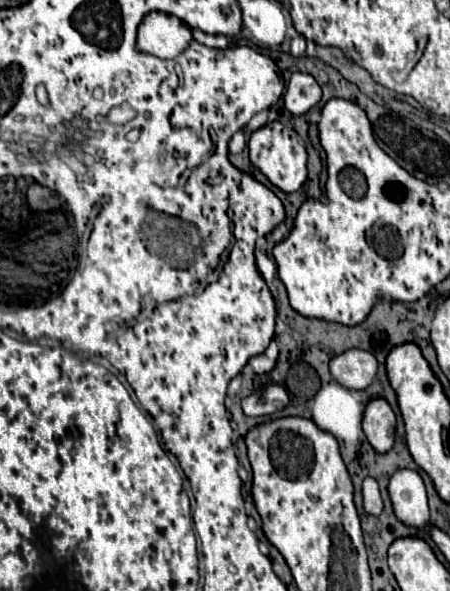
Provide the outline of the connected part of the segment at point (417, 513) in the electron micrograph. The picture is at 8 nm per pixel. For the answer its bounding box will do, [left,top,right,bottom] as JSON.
[389,471,429,527]

